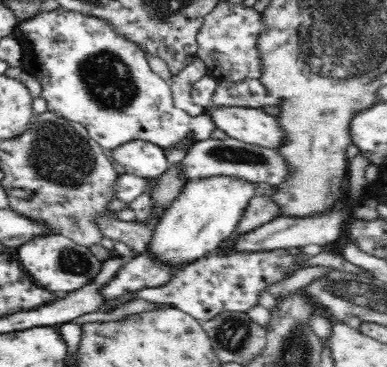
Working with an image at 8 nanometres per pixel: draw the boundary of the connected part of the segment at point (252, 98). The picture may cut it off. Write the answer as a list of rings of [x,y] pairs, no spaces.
[[[246,80],[244,84],[219,82],[213,93],[213,102],[219,107],[262,108],[266,104],[274,106],[268,87],[262,81],[258,82],[258,80]]]

